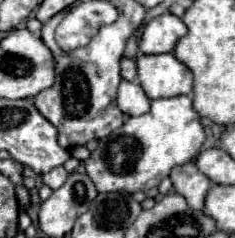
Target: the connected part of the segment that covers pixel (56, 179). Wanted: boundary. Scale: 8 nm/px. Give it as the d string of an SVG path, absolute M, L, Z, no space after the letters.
M57 167L57 169L51 169L49 173L41 175L41 181L43 181L43 185L49 185L51 189L59 189L59 187L65 183L67 175L69 175L69 173L67 173L63 167Z

